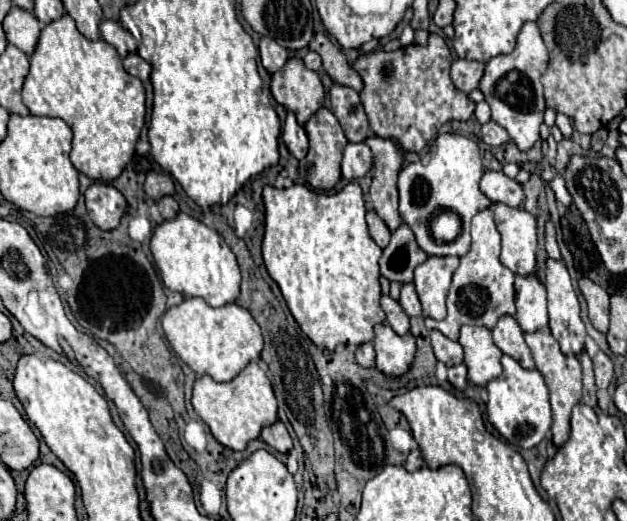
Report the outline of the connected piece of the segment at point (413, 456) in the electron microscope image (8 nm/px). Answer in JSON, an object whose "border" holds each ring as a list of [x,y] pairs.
{"border":[[[416,448],[416,450],[412,450],[412,452],[408,454],[408,458],[406,458],[406,464],[404,464],[404,468],[406,468],[408,472],[414,472],[414,470],[418,470],[418,468],[422,468],[422,466],[424,466],[422,454],[420,454],[420,450]]]}

